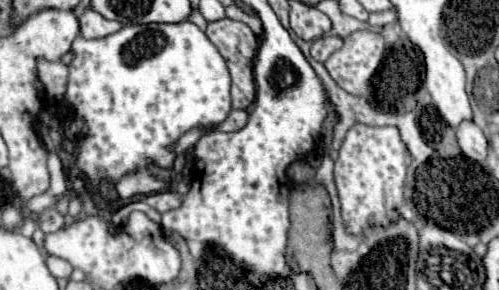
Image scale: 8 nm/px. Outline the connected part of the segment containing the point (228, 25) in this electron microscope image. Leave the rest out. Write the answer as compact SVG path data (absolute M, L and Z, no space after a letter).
M231 18L209 22L205 34L217 46L217 50L225 58L227 68L231 72L231 80L233 80L233 86L231 86L233 108L247 110L253 104L253 100L255 100L255 82L253 82L253 58L255 58L255 48L257 48L255 34L251 32L251 28L247 24L231 20Z

